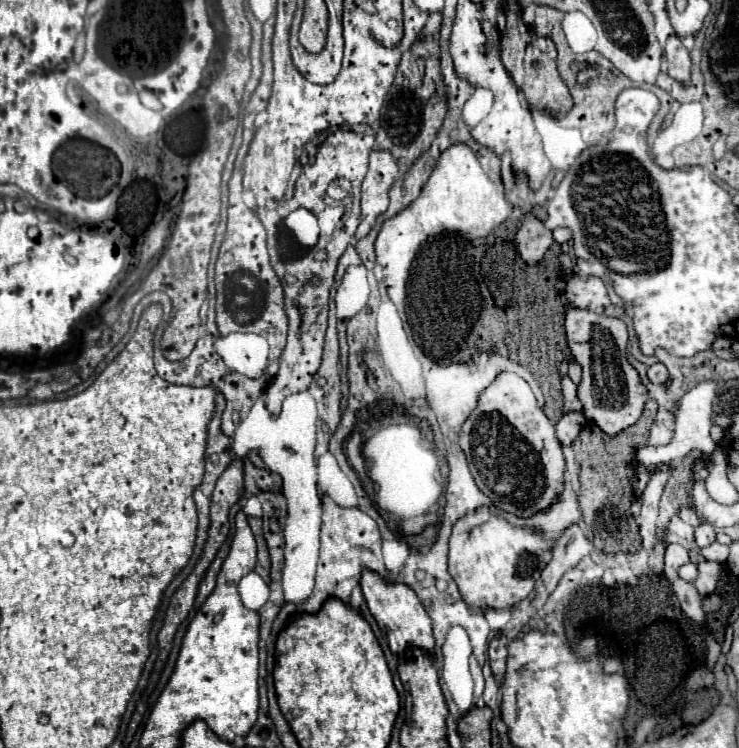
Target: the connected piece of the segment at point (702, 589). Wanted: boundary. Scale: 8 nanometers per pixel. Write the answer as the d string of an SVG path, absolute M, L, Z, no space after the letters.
M701 560L701 562L699 562L699 576L697 576L697 580L693 582L693 586L699 590L701 596L711 594L711 592L715 590L717 582L719 582L721 572L723 572L723 564Z

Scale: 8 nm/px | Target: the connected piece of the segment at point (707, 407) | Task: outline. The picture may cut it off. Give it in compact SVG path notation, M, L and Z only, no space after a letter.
M701 382L681 398L675 436L671 444L659 448L665 450L665 460L681 460L693 448L701 450L703 454L711 454L715 450L717 444L709 436L709 430L715 424L711 418L713 398L715 382Z

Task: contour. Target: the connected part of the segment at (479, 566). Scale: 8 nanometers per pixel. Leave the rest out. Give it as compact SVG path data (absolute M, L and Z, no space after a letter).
M489 508L475 510L461 518L453 526L449 540L449 574L471 610L513 608L531 594L549 560L551 542L541 540L533 530L511 526L501 516L491 514Z

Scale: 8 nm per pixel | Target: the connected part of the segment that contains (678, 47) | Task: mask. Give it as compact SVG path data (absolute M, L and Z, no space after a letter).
M671 34L665 44L665 68L669 76L677 78L679 82L689 82L689 70L691 70L691 58L689 50L683 46L681 38L677 34Z

